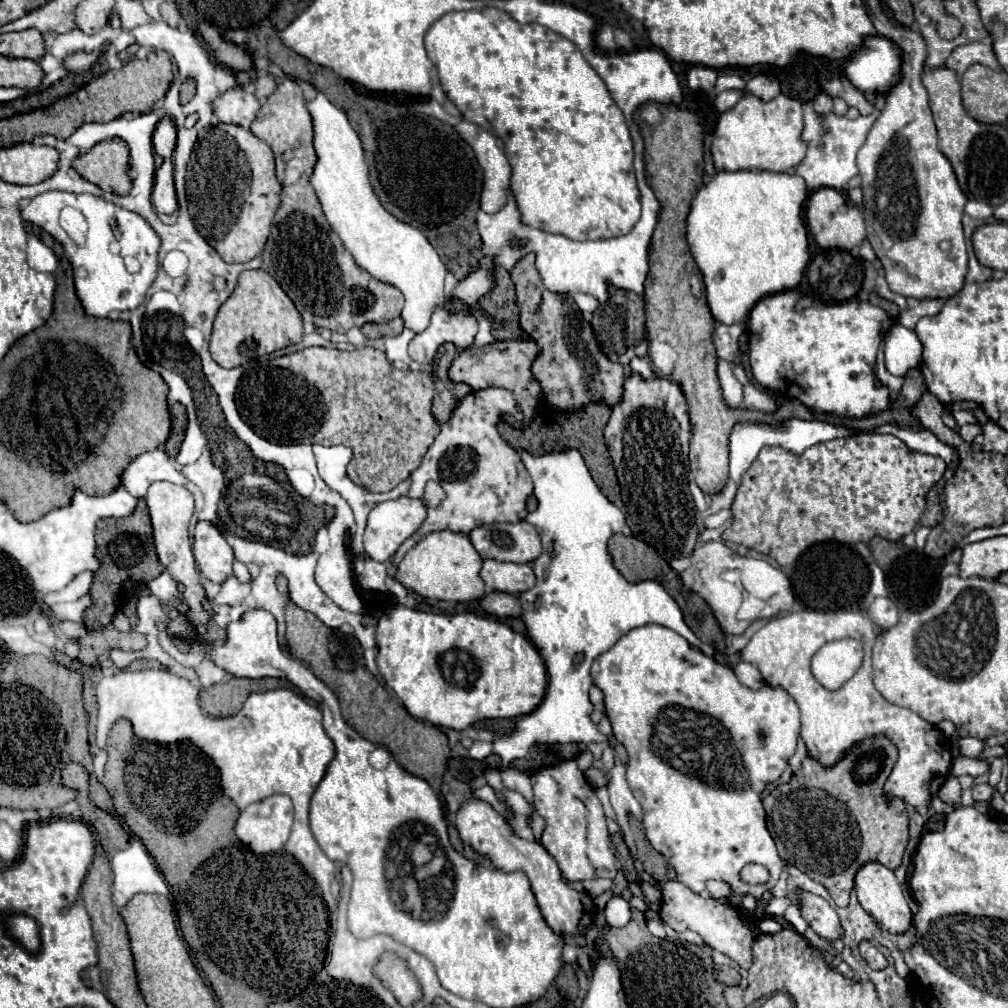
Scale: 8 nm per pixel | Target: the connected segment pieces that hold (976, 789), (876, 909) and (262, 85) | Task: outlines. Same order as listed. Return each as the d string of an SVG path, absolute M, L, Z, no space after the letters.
M974 784L974 786L972 786L972 796L974 796L974 800L988 802L988 800L992 800L992 794L994 794L994 788L992 788L990 784Z
M866 862L858 872L856 872L856 884L854 890L858 894L858 900L862 908L878 922L878 926L890 934L904 934L912 922L912 912L908 908L908 902L902 896L900 884L890 868L878 862Z
M270 74L258 76L258 78L254 80L254 94L256 94L256 98L258 98L260 102L266 102L266 98L274 92L274 88L276 88L276 82L274 82L274 78L272 78Z

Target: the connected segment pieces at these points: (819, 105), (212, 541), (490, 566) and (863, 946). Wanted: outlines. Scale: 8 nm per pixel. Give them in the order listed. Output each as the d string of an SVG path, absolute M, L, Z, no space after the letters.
M820 92L816 98L814 98L814 108L818 114L828 114L832 112L832 98L826 94L826 92Z
M198 522L194 530L194 558L200 572L216 584L222 584L232 574L234 550L224 534L212 522Z
M484 560L480 576L484 578L490 590L498 590L506 594L520 594L536 584L536 576L530 564Z
M862 940L860 942L860 954L862 954L862 958L872 966L872 968L876 968L876 970L880 970L880 968L886 968L886 960L884 960L884 956L882 956L882 952L870 942L870 940Z

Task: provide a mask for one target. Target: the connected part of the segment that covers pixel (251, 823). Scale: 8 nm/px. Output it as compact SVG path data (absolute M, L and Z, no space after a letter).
M284 794L250 804L236 820L236 836L256 854L282 850L292 826L292 802Z

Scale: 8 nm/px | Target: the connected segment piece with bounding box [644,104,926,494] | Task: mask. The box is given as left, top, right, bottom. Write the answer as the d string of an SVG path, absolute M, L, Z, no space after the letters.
M662 104L660 106L664 114L664 122L654 132L644 132L644 162L646 162L646 180L652 186L654 194L660 202L660 216L658 224L652 236L650 246L650 274L646 280L646 330L648 338L658 338L662 342L668 342L678 352L678 362L674 366L674 372L670 374L672 380L676 380L690 404L690 426L692 426L692 438L690 438L690 474L694 476L696 484L708 492L718 492L726 480L728 480L728 436L734 426L734 422L740 420L754 420L754 422L780 422L786 418L804 418L804 420L824 420L832 424L844 424L854 430L872 430L882 424L898 424L904 428L920 428L920 420L914 416L912 408L916 406L916 398L922 398L926 384L922 380L920 368L912 368L904 376L904 386L896 398L896 402L890 404L888 410L874 412L864 418L842 418L834 414L818 414L806 408L796 398L786 398L782 404L782 412L758 412L748 408L730 408L724 402L722 388L716 374L716 348L712 344L712 332L716 328L716 320L710 314L710 308L706 304L706 298L694 298L690 294L688 276L690 272L698 272L698 266L694 264L694 258L690 254L688 242L686 242L686 216L690 212L692 198L698 190L698 180L702 180L702 172L698 172L692 158L702 158L702 120L694 110L680 108L678 104Z

